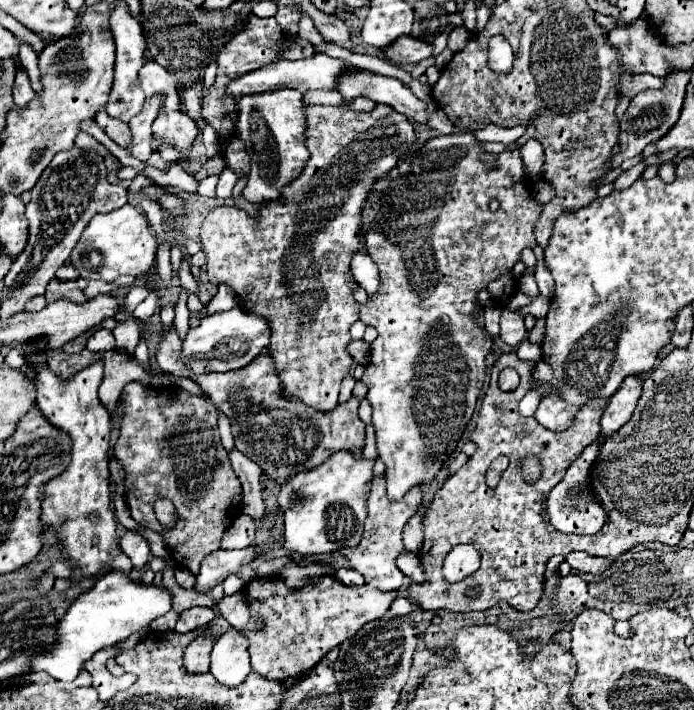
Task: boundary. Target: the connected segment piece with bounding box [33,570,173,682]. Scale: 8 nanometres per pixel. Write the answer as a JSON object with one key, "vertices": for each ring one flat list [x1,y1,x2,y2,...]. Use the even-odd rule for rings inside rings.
{"vertices":[[121,570,105,574,89,592,81,594,71,604,67,614,59,620,59,640,55,644,55,650,53,654,45,656,41,664,33,664,33,672,47,672,55,680,71,682,83,668,83,662,89,660,97,650,123,642,133,632,141,632,149,628,153,620,165,616,171,610,171,600,173,596,165,586,137,584]]}

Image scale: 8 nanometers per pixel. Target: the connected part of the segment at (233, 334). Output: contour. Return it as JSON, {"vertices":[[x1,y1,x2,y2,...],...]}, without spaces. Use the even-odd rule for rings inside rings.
{"vertices":[[237,304,233,310,201,318,201,324,189,330,181,354,183,354,183,362,193,372,229,372,243,368,245,364,253,362,259,354,267,352,271,344,269,338,271,338,269,320,265,322,263,316,245,312]]}

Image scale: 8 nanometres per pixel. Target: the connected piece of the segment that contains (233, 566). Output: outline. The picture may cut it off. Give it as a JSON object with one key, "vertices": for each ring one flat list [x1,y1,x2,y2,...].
{"vertices":[[249,546,243,550,215,550,215,552,211,552,201,564,195,592,207,592,213,586,221,584,229,574,237,574,241,566,251,564,259,552,261,550,257,546]]}

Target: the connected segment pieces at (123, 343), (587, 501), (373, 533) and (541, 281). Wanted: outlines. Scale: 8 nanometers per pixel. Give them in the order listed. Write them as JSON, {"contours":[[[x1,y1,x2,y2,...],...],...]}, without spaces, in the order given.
{"contours":[[[131,316,129,320,119,322,119,324,113,328,113,334,115,334,115,340,117,340,117,350,131,354,140,340,139,324,137,324,137,320]],[[595,442,595,444,587,446,585,452,569,466,565,478,551,490,551,494,547,498,549,520,559,532,567,532,567,534,595,534,605,524,603,506,595,500,595,496,591,492,591,482,589,482,589,470,591,470,591,464,597,458,599,448,601,448,601,442,599,444]],[[379,476,379,482,373,482,369,500,367,500,369,516,367,516,367,522,365,522,361,542,355,548,345,548,341,552,349,560,349,566,365,576,367,584,371,584,379,590,397,590,397,588,403,586,405,574,397,568,395,560,397,560,399,554,407,552,405,546,403,546,401,532,403,532,403,526,407,524,407,520,417,512,417,508,421,504,421,498,423,498,423,492,421,492,421,486,417,486,413,490,409,490,403,496,403,500,391,502,387,498,387,492,385,492,385,478]],[[539,246,533,248,535,256,537,256,537,266,535,266,535,280,539,284,539,290,543,296,551,298,553,292,555,292,555,282,553,282,553,276,551,272,545,268,545,262,543,262,543,250]]]}

